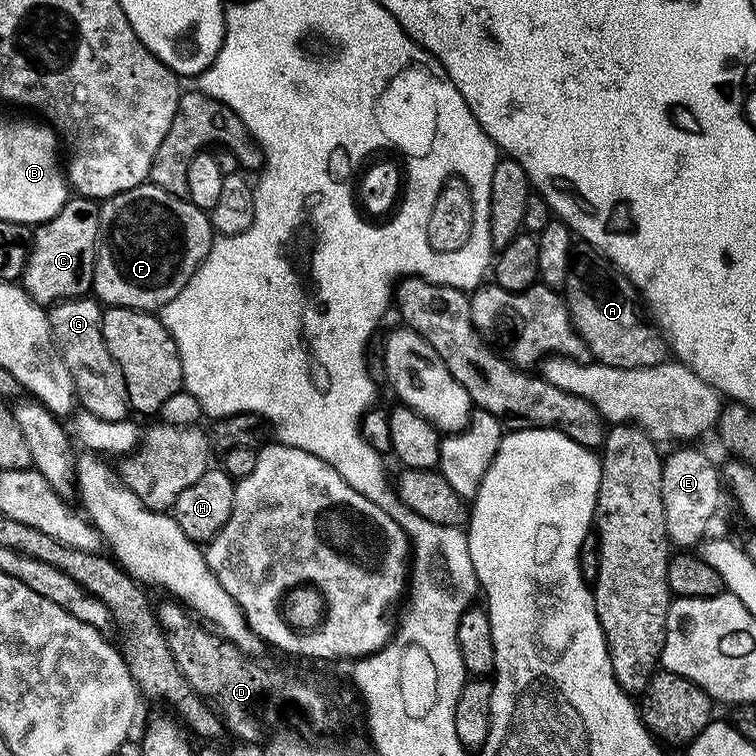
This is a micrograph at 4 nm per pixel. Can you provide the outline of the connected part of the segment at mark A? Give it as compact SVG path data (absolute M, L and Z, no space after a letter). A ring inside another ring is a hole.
M584 246L581 249L572 261L572 297L569 295L566 303L572 324L587 351L592 351L599 363L615 368L645 368L665 363L667 356L664 355L670 352L665 333L655 323L648 324L649 317L639 288L635 288L615 264L596 264L598 253L595 248Z

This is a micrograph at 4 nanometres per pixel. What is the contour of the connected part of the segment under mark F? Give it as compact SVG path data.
M145 182L103 201L98 208L100 243L96 249L96 273L92 292L101 305L114 308L139 308L152 312L165 308L190 282L198 266L210 254L214 229L209 213L194 206L185 197L166 194L151 182Z

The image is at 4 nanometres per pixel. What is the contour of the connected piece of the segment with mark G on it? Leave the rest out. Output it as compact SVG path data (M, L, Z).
M77 298L62 300L47 309L48 326L52 330L52 338L57 349L64 351L63 363L73 373L82 404L93 416L103 420L126 420L130 416L128 387L124 381L122 370L104 341L102 318L104 308L95 299Z

